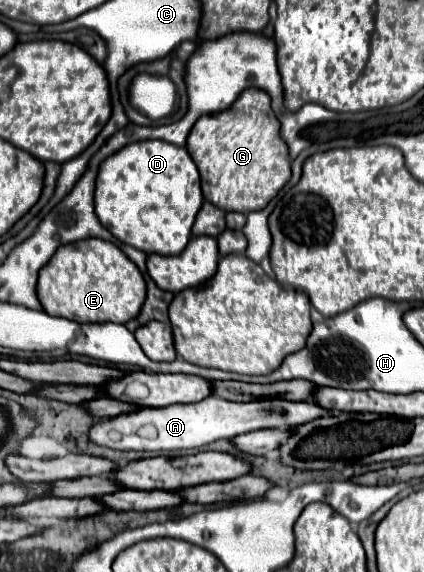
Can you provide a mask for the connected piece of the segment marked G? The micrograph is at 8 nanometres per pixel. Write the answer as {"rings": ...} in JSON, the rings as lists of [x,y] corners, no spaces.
{"rings":[[[247,88],[237,102],[217,114],[201,116],[189,138],[187,150],[201,174],[201,188],[207,202],[227,212],[263,210],[291,178],[289,150],[279,134],[279,120],[271,110],[265,90]]]}

